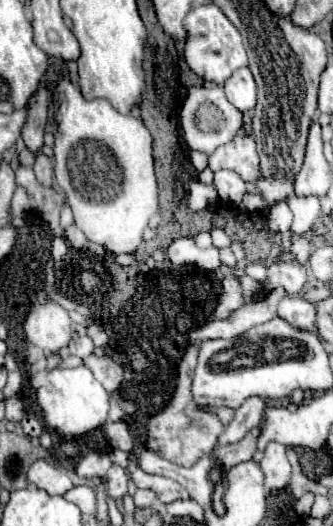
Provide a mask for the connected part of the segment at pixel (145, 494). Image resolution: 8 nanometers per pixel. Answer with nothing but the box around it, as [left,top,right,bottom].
[134,489,156,507]

